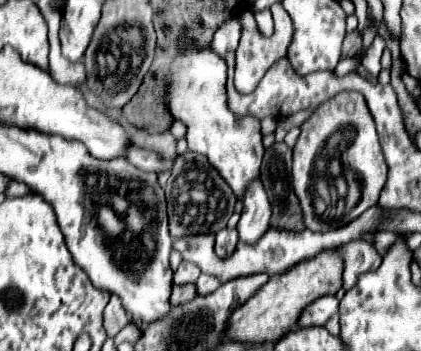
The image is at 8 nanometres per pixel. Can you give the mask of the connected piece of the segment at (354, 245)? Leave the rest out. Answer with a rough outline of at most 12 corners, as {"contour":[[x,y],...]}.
{"contour":[[364,240],[338,248],[344,264],[344,290],[360,274],[378,270],[382,256]]}

